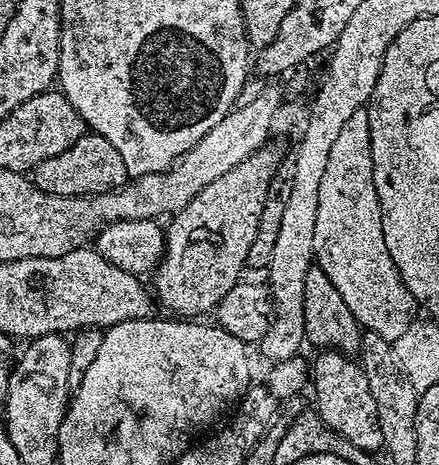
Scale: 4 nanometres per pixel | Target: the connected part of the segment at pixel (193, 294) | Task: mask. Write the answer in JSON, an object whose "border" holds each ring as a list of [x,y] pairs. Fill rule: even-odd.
{"border":[[[270,140],[264,146],[260,146],[251,156],[247,156],[247,160],[243,160],[243,164],[235,164],[235,168],[231,168],[231,172],[223,172],[223,176],[219,176],[219,180],[211,180],[211,184],[207,184],[207,188],[203,188],[203,192],[199,192],[188,204],[176,214],[168,219],[169,226],[165,230],[165,255],[161,257],[157,264],[156,270],[152,271],[151,281],[152,289],[155,291],[155,298],[158,303],[161,302],[166,306],[168,313],[173,316],[180,316],[185,320],[193,320],[198,316],[205,316],[205,313],[216,311],[218,304],[223,300],[223,296],[236,286],[237,282],[242,281],[243,274],[241,269],[246,269],[247,252],[251,252],[251,244],[255,240],[255,232],[259,228],[259,216],[263,216],[263,200],[267,200],[267,188],[271,184],[271,180],[275,176],[275,172],[279,168],[279,164],[285,159],[287,153],[286,147],[280,146],[276,140]]]}

